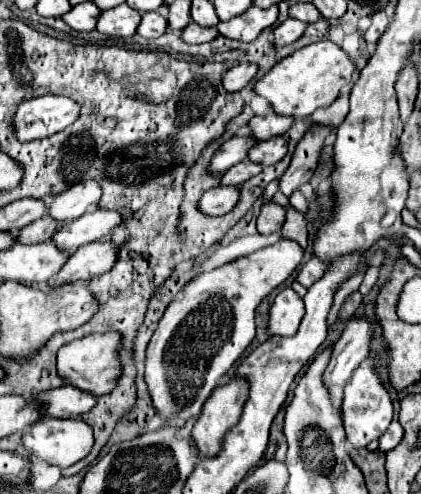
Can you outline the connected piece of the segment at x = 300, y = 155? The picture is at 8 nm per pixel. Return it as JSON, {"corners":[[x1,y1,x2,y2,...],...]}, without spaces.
{"corners":[[312,125,310,131,304,135,304,139,296,145,296,151,292,155,290,167,286,169,286,173,280,177,280,185,278,189,290,197,296,189,300,189,300,185,304,183,302,179,306,179,306,183,310,181,316,165,318,165,318,155,324,143,324,137,330,133,328,127,322,125]]}

